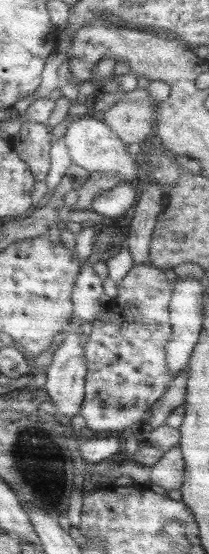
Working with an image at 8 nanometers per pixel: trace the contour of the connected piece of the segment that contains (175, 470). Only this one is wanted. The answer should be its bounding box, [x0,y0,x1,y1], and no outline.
[149,447,185,492]

